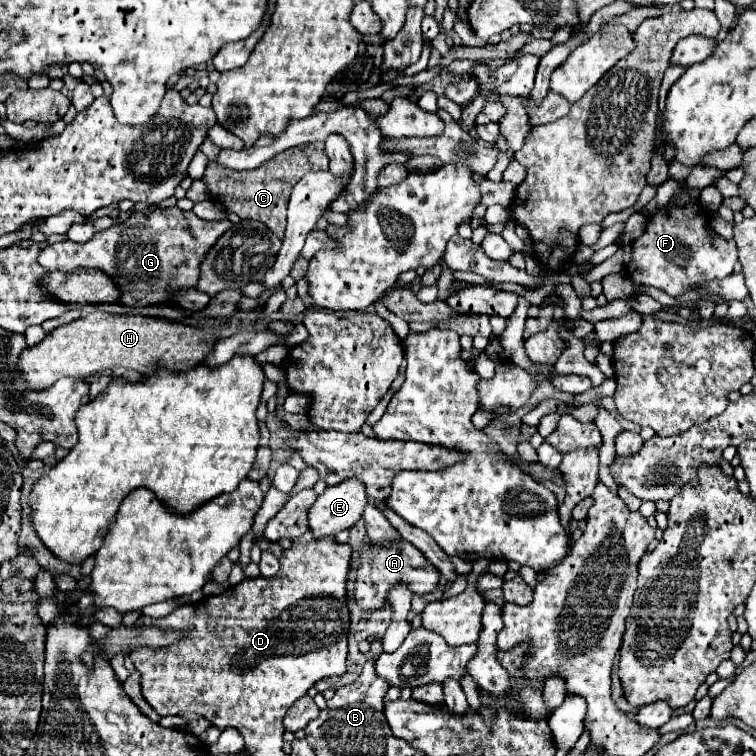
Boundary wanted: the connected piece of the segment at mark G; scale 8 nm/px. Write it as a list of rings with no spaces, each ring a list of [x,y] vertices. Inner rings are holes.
[[[177,206],[165,210],[155,208],[131,214],[125,222],[95,234],[85,244],[65,240],[47,246],[39,252],[39,264],[45,270],[61,270],[67,274],[77,268],[101,270],[119,288],[119,304],[123,306],[173,304],[175,292],[197,286],[201,262],[229,228],[233,228],[229,220],[201,220],[195,212],[183,212]]]

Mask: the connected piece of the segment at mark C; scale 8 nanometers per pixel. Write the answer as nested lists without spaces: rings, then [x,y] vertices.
[[[317,142],[317,144],[293,146],[285,152],[279,152],[269,162],[265,162],[253,170],[231,170],[231,168],[221,166],[219,162],[209,162],[203,182],[207,184],[213,200],[223,204],[227,212],[235,212],[241,218],[259,220],[277,238],[283,240],[285,224],[287,224],[287,204],[289,204],[289,196],[291,196],[295,182],[299,182],[301,176],[307,172],[327,170],[327,168],[329,168],[327,152],[325,152],[323,144]]]

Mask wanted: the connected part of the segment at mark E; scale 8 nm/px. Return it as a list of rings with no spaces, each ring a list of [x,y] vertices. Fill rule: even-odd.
[[[349,480],[341,486],[329,486],[309,508],[309,532],[313,538],[327,538],[349,530],[361,518],[365,504],[367,494],[361,482]]]

